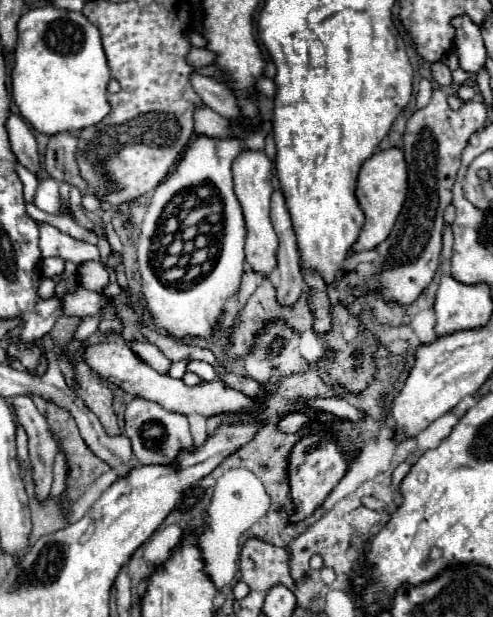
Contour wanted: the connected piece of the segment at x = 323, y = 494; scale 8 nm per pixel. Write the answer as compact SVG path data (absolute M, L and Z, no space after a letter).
M320 429L314 431L312 435L304 437L298 441L290 453L290 465L288 465L288 481L290 481L290 495L294 499L296 511L290 517L292 521L302 521L316 507L324 503L328 493L338 485L338 481L344 477L348 469L348 453L340 453L334 441L334 431L332 429Z

